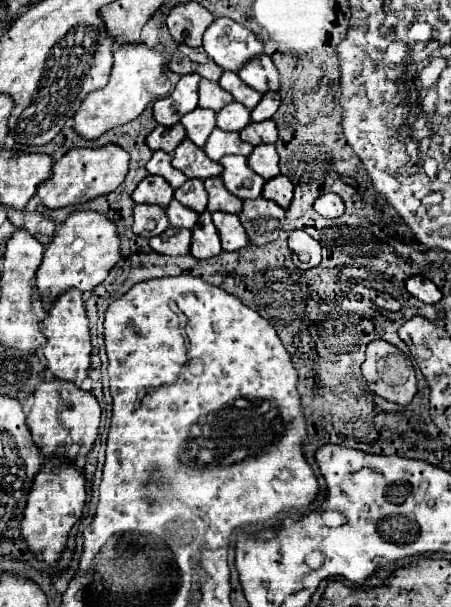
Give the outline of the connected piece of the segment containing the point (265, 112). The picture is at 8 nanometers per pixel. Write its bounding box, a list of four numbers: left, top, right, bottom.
[251,92,279,122]

